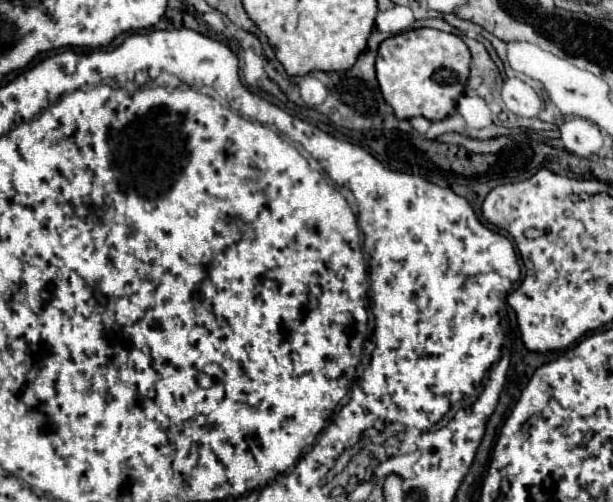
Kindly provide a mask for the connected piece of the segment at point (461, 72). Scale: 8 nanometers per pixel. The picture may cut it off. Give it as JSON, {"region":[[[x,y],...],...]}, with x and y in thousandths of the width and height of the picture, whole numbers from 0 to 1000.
{"region":[[[705,56],[656,64],[620,88],[613,147],[623,191],[649,235],[692,231],[698,239],[724,239],[757,183],[767,147],[767,100],[744,68]]]}

